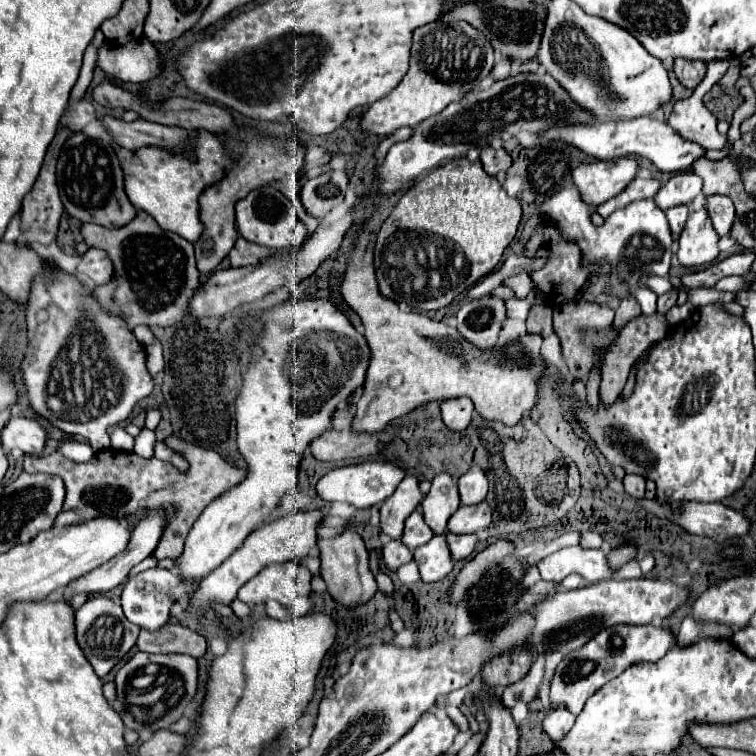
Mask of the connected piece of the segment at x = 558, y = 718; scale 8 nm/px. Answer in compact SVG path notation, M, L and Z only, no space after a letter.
M557 706L543 720L543 728L551 740L559 740L559 736L565 736L573 724L575 724L575 714L571 714L565 706Z

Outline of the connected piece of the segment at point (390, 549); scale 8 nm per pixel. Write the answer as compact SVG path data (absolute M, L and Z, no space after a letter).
M391 540L383 546L383 560L389 570L397 570L399 566L411 562L413 554L401 540Z

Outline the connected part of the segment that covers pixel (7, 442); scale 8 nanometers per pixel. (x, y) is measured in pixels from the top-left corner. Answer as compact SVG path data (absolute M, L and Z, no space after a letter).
M11 418L1 432L5 450L21 450L23 454L41 454L47 442L45 428L35 418Z

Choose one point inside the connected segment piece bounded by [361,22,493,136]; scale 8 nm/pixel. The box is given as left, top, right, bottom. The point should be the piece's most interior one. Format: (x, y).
(447, 60)

